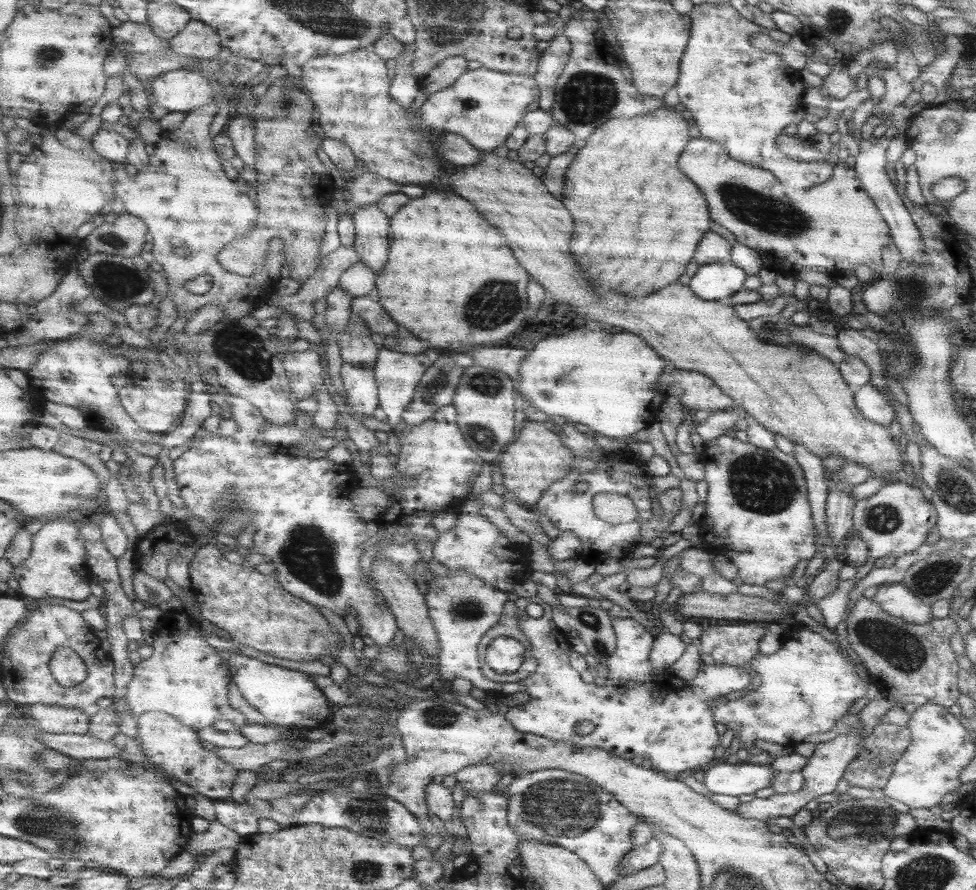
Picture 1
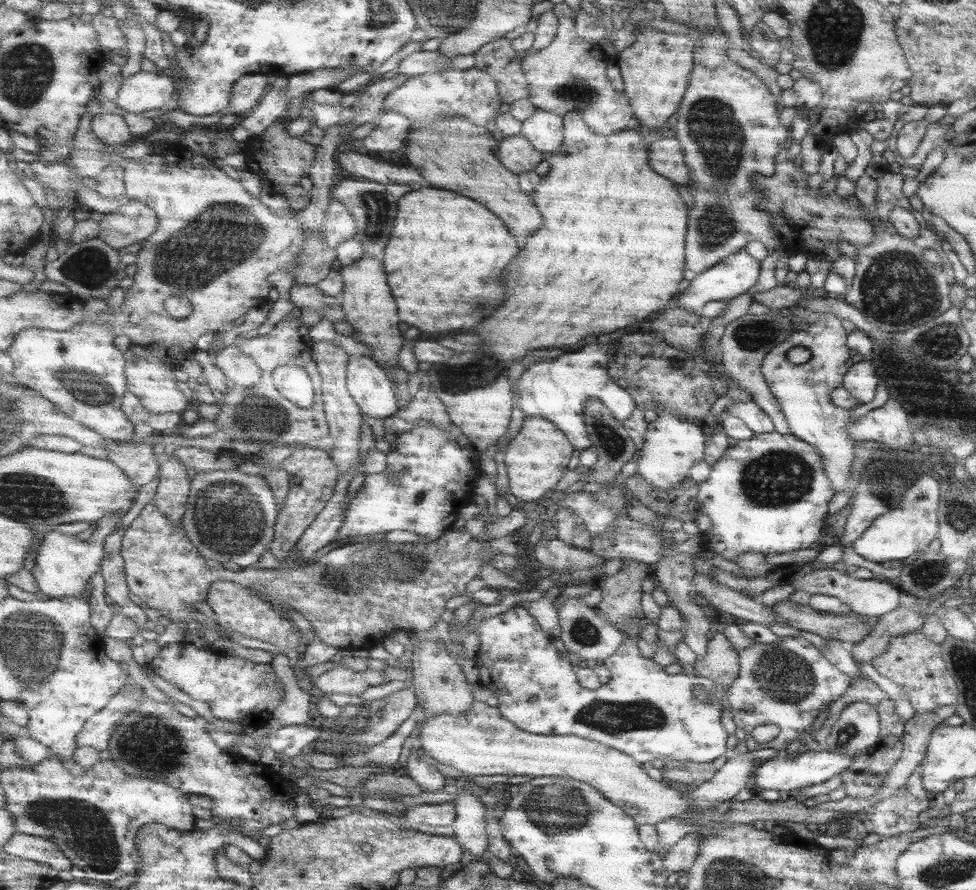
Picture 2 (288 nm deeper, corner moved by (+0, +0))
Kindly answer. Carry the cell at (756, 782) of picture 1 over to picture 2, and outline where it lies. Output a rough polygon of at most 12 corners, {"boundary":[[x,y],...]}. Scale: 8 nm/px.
{"boundary":[[839,752],[763,760],[753,786],[787,794],[837,776],[851,764]]}

